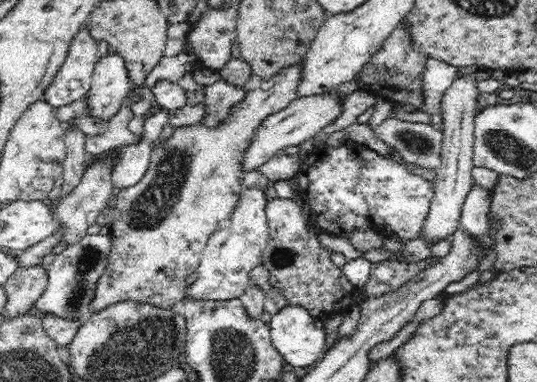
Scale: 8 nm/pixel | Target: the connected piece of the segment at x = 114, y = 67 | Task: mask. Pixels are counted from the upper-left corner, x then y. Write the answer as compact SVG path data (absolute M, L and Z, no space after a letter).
M109 51L104 58L99 58L94 68L91 88L85 97L89 105L87 117L107 124L130 96L132 88L123 58Z

